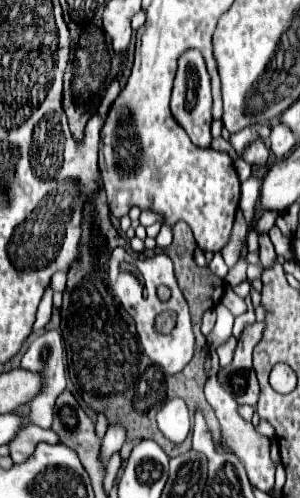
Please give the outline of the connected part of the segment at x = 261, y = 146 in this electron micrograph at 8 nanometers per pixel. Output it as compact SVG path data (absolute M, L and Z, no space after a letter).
M256 140L252 146L246 148L246 162L250 164L256 164L256 166L262 166L268 162L268 156L270 156L270 148L264 144L264 140Z

